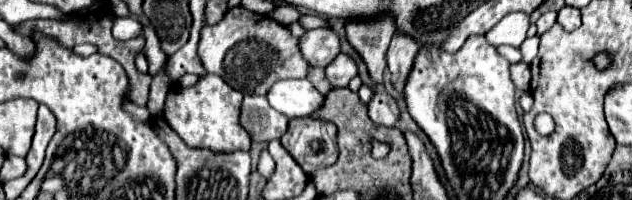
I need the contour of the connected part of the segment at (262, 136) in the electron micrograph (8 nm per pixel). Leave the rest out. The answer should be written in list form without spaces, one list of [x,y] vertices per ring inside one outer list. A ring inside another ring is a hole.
[[[245,95],[243,99],[243,107],[241,107],[241,125],[249,131],[251,139],[257,143],[269,143],[273,139],[281,139],[283,133],[287,131],[289,119],[285,115],[281,115],[279,111],[275,111],[269,103],[267,97],[259,97],[259,95]]]

